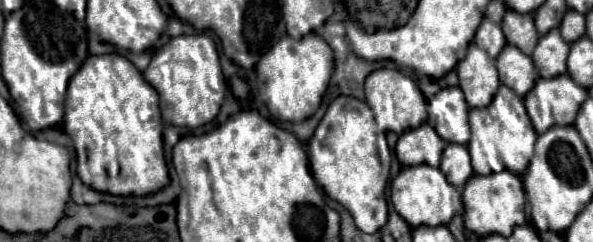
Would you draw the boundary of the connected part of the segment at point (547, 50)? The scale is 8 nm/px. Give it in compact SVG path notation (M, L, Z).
M553 29L547 35L539 37L531 57L535 67L539 69L539 75L549 79L553 75L567 73L567 55L569 55L569 43L561 39L559 29Z

